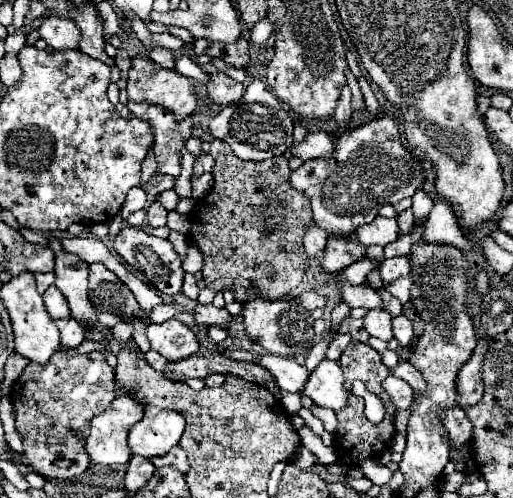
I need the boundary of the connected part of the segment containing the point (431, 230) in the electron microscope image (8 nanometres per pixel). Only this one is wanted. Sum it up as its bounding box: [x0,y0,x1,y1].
[423,200,471,250]

